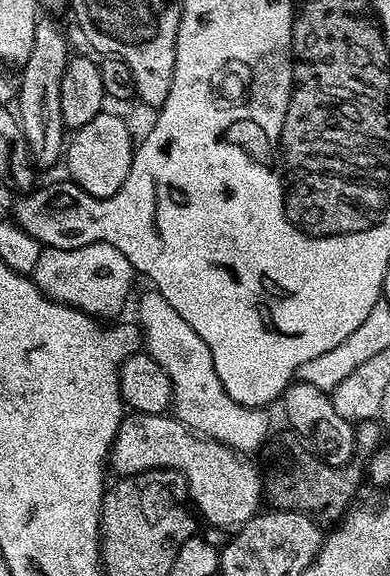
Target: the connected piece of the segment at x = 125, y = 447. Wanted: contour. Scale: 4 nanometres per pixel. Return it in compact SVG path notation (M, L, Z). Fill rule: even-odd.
M128 413L125 414L124 418L120 420L118 425L118 433L114 437L112 442L112 450L110 452L110 467L112 467L117 472L117 476L123 477L126 475L137 475L143 471L176 471L179 475L184 476L186 480L186 495L189 500L192 499L196 502L196 507L198 510L204 514L204 519L209 523L208 527L212 529L236 529L241 525L246 524L251 521L255 515L261 510L262 507L262 496L264 494L264 485L262 482L262 471L259 471L254 464L251 463L249 456L242 451L236 451L232 447L227 447L222 445L216 439L206 439L203 435L197 435L196 432L190 430L184 422L176 418L175 414L165 413L162 415L155 415L154 413Z

